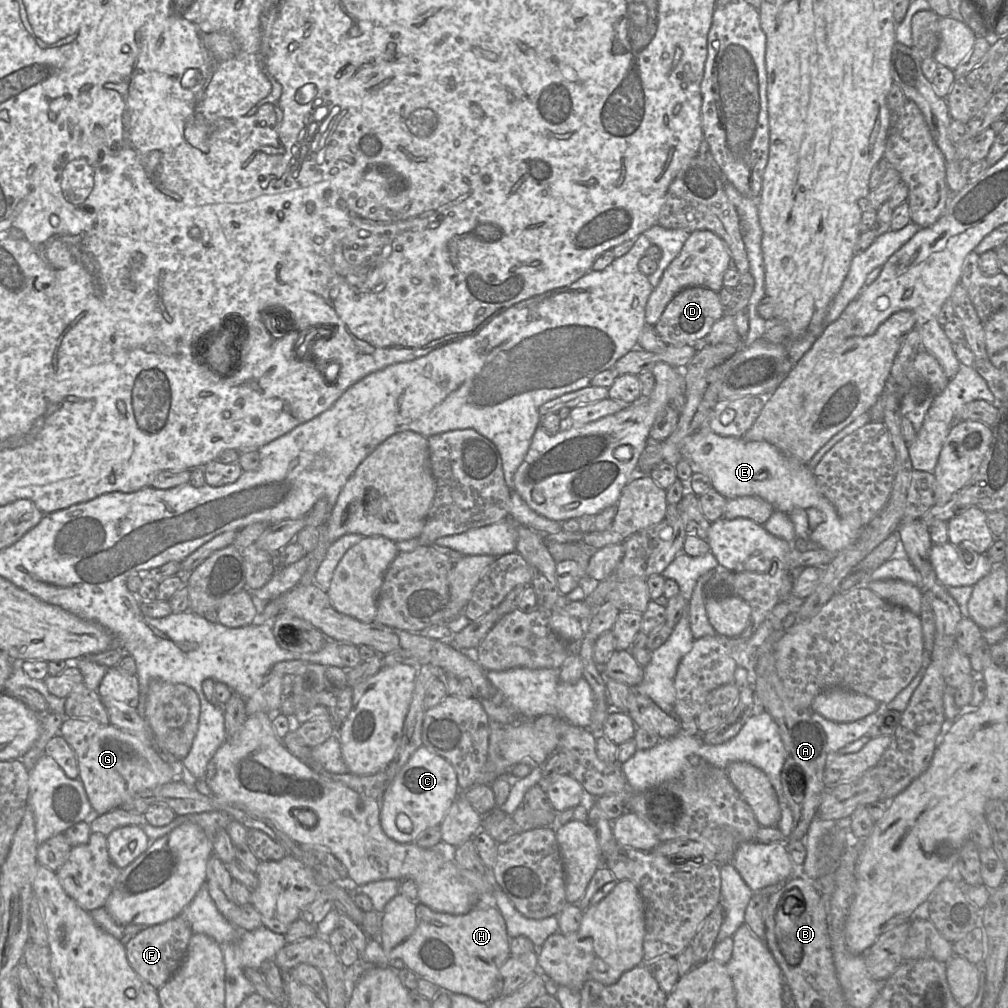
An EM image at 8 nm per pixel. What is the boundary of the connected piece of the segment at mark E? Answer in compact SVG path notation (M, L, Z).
M698 429L681 442L681 459L692 465L693 472L707 475L712 487L727 500L742 496L766 500L775 510L790 517L797 538L815 542L833 554L847 548L859 537L861 530L842 524L835 507L819 491L808 465L785 455L766 441L725 437Z

